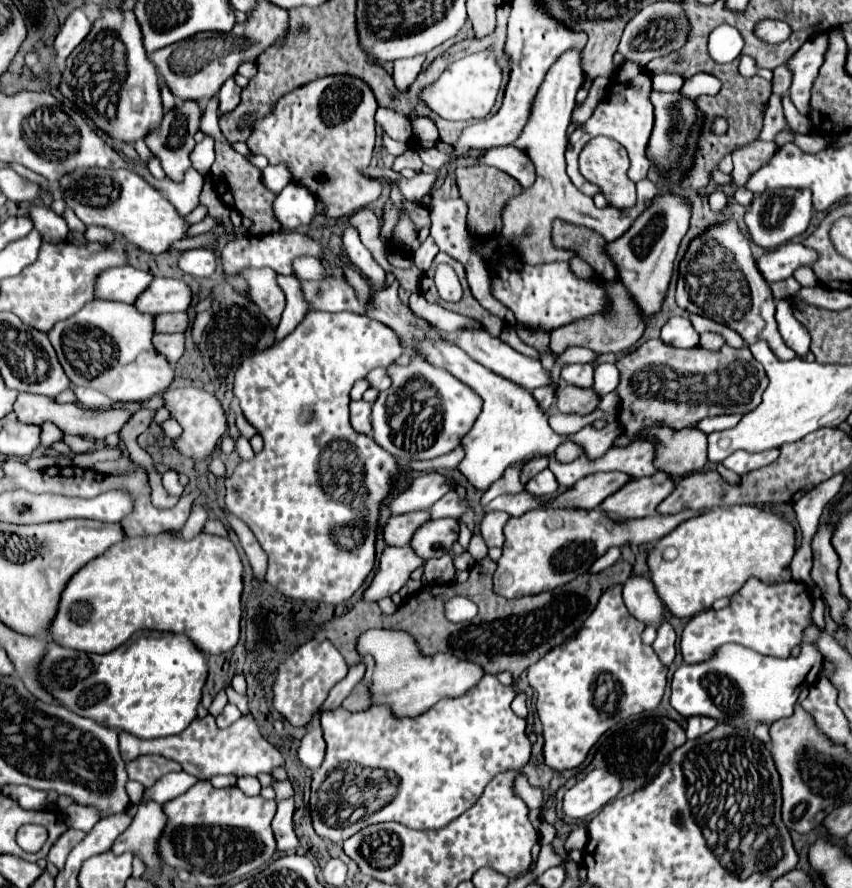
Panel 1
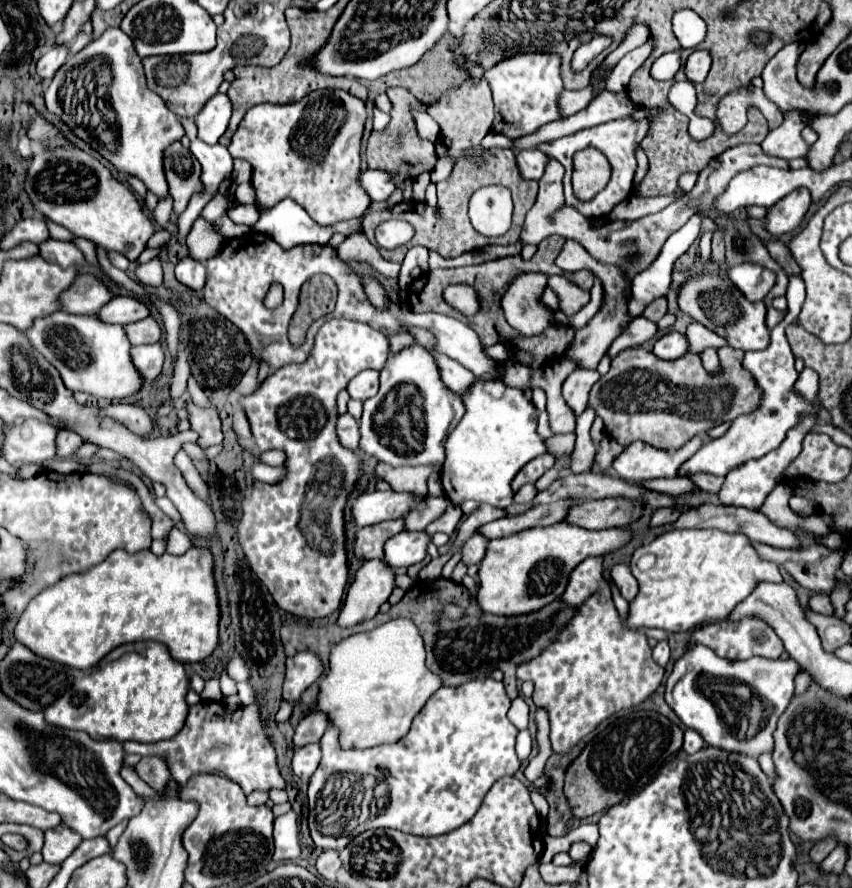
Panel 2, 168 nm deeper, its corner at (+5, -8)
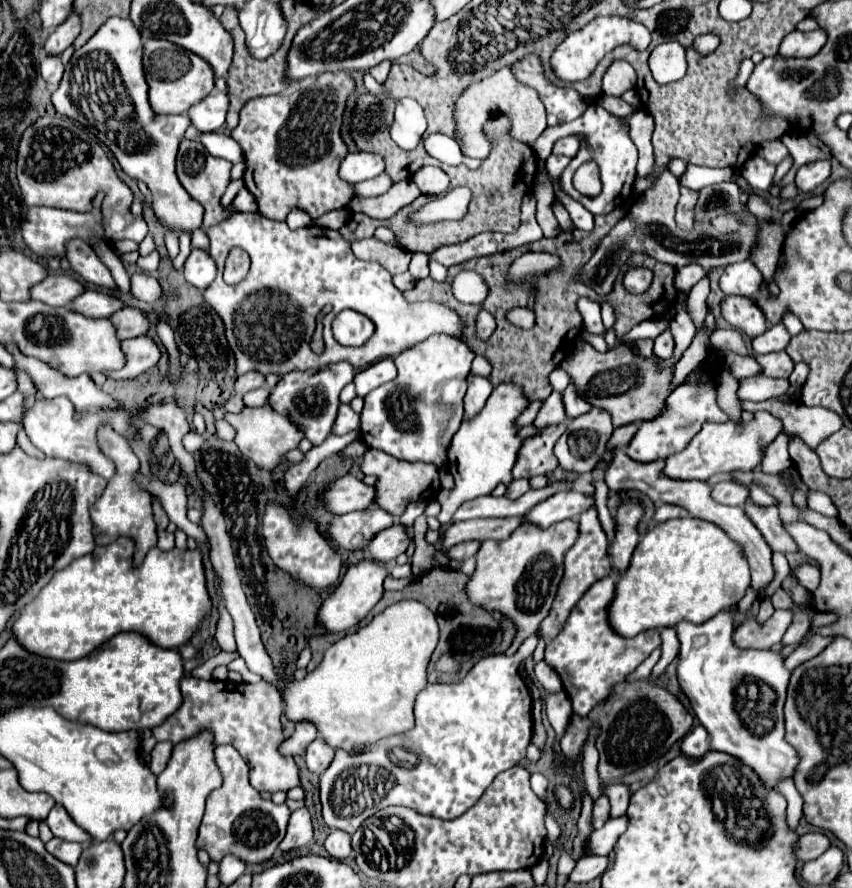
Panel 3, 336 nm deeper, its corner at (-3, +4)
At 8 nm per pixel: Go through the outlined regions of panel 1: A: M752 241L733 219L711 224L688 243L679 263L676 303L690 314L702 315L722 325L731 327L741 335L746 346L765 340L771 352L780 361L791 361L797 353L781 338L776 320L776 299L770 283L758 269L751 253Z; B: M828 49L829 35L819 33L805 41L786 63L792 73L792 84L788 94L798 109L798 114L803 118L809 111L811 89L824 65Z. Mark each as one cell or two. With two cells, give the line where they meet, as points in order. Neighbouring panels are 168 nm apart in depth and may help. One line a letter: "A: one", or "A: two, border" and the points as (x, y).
A: one
B: one

